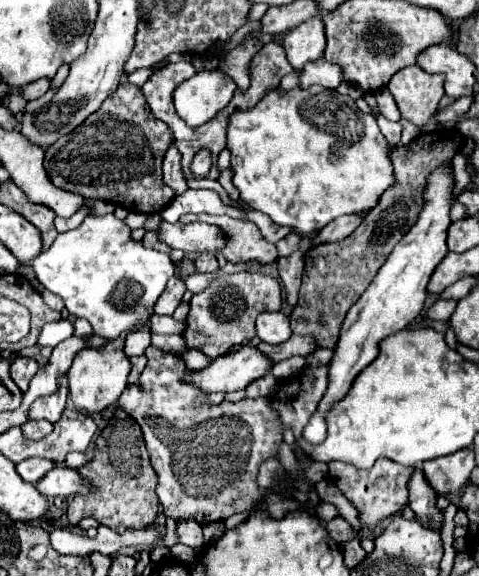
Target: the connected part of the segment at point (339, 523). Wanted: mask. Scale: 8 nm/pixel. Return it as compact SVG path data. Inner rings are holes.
M335 518L335 520L327 522L327 532L339 544L343 544L343 542L353 538L353 530L351 530L351 526L343 518Z

